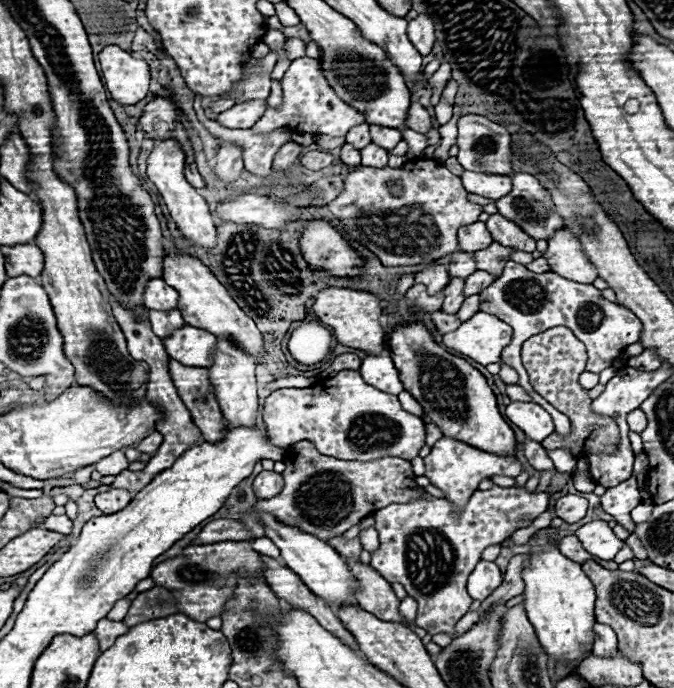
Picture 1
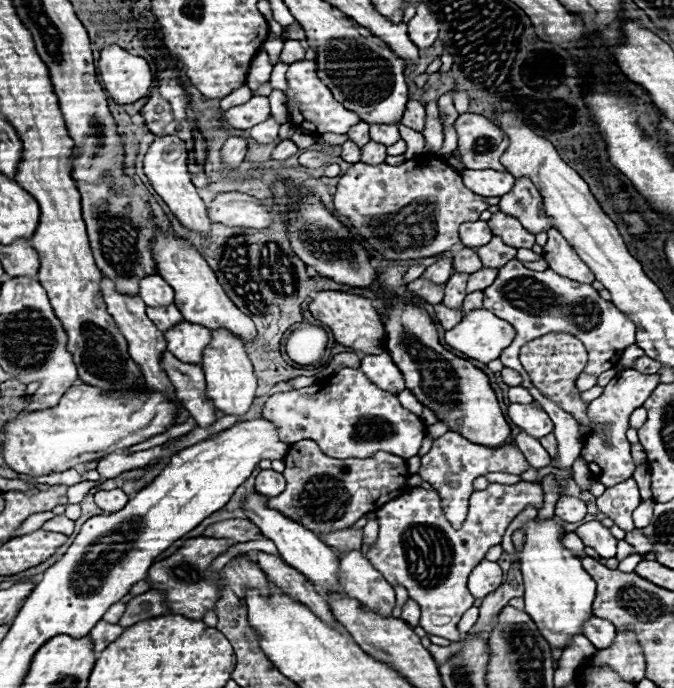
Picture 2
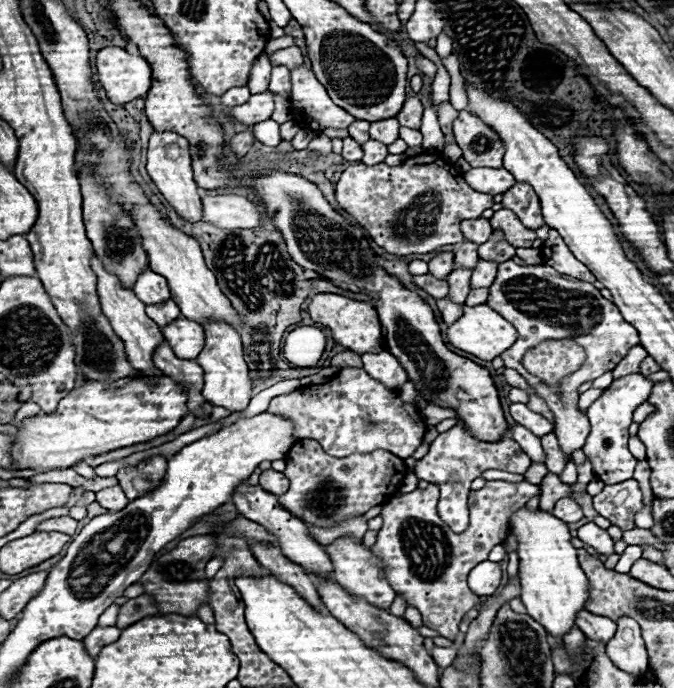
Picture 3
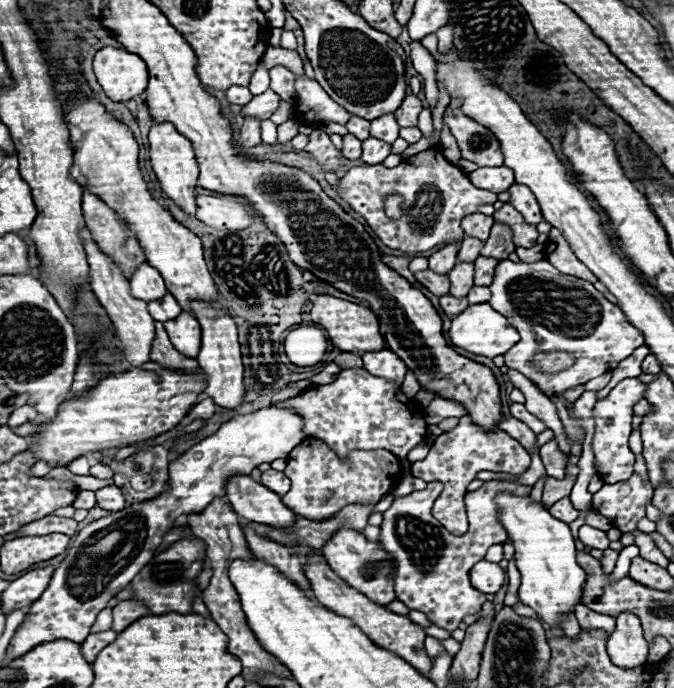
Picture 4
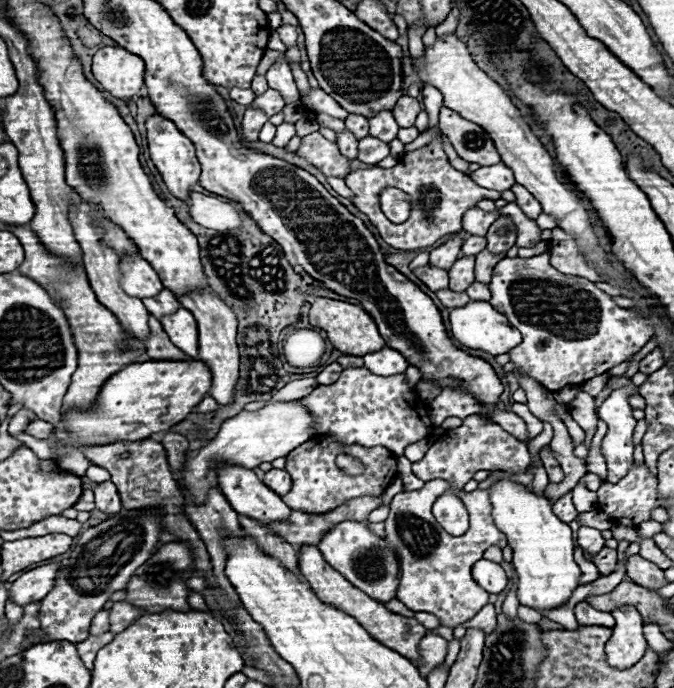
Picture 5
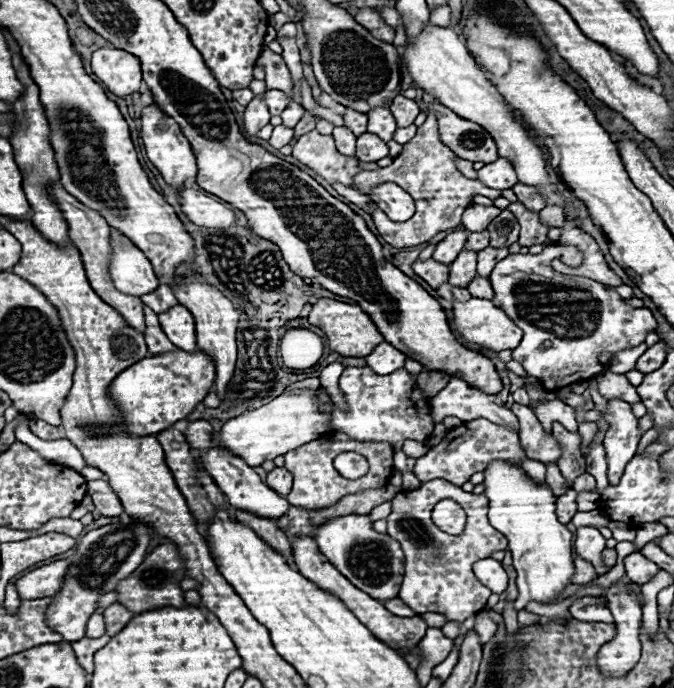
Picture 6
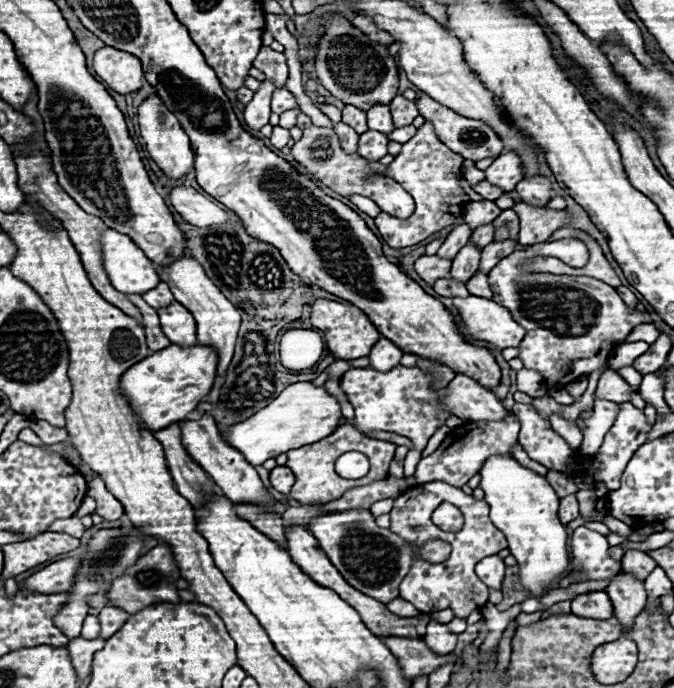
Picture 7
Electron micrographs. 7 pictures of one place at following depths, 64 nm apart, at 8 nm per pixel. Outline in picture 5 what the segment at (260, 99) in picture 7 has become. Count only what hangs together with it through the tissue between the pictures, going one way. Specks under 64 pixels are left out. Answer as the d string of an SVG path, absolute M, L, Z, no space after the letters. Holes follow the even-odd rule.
M248 108L246 114L244 114L244 120L242 120L242 134L244 134L244 140L248 140L248 142L258 142L260 128L264 126L266 120L268 120L268 116L260 114L260 110Z

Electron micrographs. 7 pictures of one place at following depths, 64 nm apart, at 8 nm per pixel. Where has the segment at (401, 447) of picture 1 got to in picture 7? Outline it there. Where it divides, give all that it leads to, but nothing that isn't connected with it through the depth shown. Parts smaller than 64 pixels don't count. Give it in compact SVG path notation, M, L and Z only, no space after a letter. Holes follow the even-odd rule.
M396 366L384 374L372 368L346 370L340 378L340 388L346 392L356 414L354 420L342 416L340 424L350 424L364 436L370 436L376 430L406 436L414 442L416 450L424 450L430 436L438 430L438 426L446 424L446 418L450 416L446 412L446 406L440 406L440 394L444 394L444 390L432 390L432 380L434 378L424 374L420 368L404 366Z

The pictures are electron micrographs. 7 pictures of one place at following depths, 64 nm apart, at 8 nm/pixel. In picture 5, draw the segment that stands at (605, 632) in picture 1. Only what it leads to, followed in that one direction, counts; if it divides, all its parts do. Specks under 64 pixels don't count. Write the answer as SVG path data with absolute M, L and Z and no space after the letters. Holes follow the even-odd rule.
M586 602L576 604L574 608L576 620L584 626L606 626L612 628L614 626L614 618L610 612L600 612L600 610L592 610L592 606L588 606Z

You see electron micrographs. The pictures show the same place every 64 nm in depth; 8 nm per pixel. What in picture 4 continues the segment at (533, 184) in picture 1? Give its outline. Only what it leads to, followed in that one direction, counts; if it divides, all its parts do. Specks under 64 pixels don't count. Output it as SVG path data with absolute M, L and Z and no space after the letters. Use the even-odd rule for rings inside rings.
M514 184L514 186L510 186L508 194L510 194L508 204L512 204L512 206L524 216L524 220L526 220L528 224L536 226L536 224L540 224L540 222L544 220L544 218L542 218L542 212L540 212L540 206L538 206L538 202L536 202L536 198L534 198L534 194L530 192L528 186L524 186L524 184Z

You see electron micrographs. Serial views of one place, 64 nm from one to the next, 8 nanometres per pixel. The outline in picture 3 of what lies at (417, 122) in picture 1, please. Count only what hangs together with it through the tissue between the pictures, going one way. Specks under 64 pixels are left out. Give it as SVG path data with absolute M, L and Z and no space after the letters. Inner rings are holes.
M408 98L404 102L404 108L400 110L400 114L396 116L400 126L408 126L408 128L414 128L414 130L420 130L420 124L422 124L422 102L418 98Z

